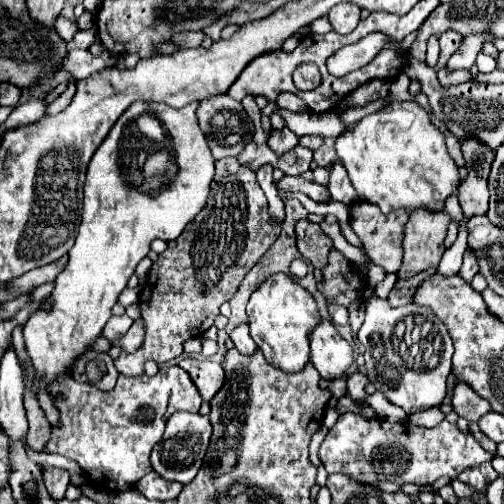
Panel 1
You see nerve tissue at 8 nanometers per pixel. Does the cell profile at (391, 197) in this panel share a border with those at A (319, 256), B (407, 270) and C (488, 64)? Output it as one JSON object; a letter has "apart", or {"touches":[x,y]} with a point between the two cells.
{"A":"apart","B":{"touches":[426,209]},"C":"apart"}

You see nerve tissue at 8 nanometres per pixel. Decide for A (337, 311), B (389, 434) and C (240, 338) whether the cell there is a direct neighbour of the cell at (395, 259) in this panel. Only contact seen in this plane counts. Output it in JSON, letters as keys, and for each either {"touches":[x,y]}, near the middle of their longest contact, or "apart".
{"A":"apart","B":"apart","C":"apart"}

